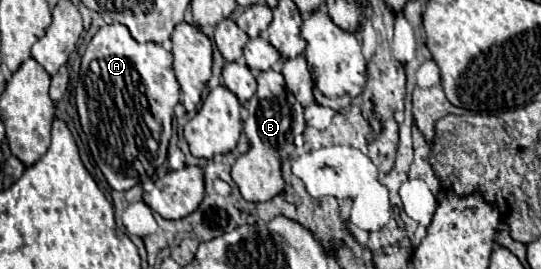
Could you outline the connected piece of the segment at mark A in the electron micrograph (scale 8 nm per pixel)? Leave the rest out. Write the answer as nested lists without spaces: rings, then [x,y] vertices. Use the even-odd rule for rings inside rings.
[[[119,23],[101,27],[85,49],[81,61],[81,79],[75,89],[77,111],[89,149],[115,191],[127,191],[149,179],[167,159],[167,147],[173,135],[173,107],[179,103],[179,83],[171,63],[173,57],[169,51],[155,43],[137,43],[127,27]]]

